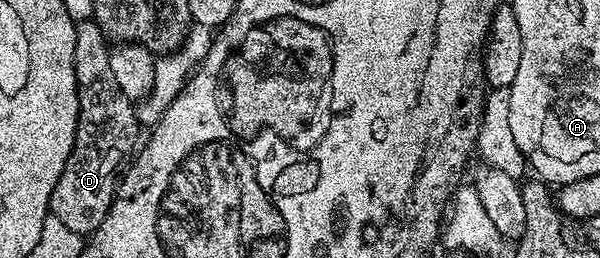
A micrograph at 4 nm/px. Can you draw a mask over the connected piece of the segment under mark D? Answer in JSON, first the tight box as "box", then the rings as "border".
{"box":[49,18,140,237],"border":[[[93,18],[77,20],[74,28],[78,128],[70,156],[52,189],[49,214],[58,217],[78,235],[86,237],[95,231],[108,213],[120,182],[120,172],[139,146],[140,124],[135,104],[124,97],[124,93],[120,93],[120,85],[116,85],[116,76],[110,64],[110,47],[102,30]]]}

